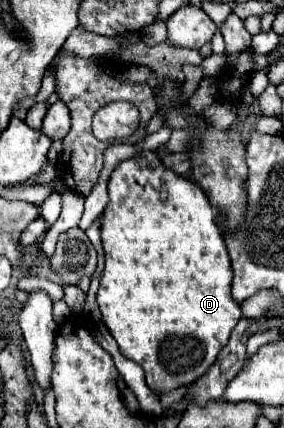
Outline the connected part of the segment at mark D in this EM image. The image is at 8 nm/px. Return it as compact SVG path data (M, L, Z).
M144 151L140 155L136 155L134 159L128 159L124 163L120 163L110 177L108 183L108 195L110 195L110 203L102 215L102 247L106 253L106 267L100 279L100 289L98 289L98 305L100 305L100 313L102 313L102 321L108 327L110 335L116 339L120 353L128 359L132 359L134 363L140 363L144 373L146 373L146 383L152 391L166 393L166 391L174 391L182 385L190 385L194 383L198 377L202 377L208 367L216 361L218 351L228 343L232 329L236 327L236 323L242 317L240 305L234 301L230 287L232 287L232 267L230 267L230 257L228 257L228 249L224 243L224 237L220 235L220 229L214 223L214 209L206 197L206 193L192 181L186 181L184 177L172 173L168 167L162 165L162 161L152 153L152 151Z

